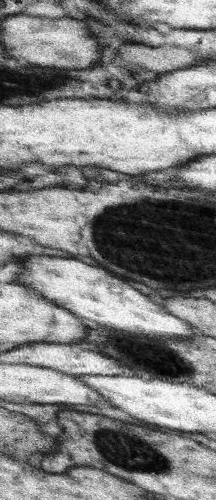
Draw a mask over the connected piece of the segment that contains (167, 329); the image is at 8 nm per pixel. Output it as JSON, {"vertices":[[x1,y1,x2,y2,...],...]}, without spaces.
{"vertices":[[30,256,22,258,18,263,26,267,26,274,20,274,16,283,22,283,26,287,60,303,60,305,74,310,81,317,92,318,100,324,118,328,118,330,133,331,136,334,146,336,166,336,172,340,182,338,194,338,200,333,190,321,174,315,162,302,154,302,148,294,140,292,132,284,124,282,116,274,102,266,92,266,88,262,82,262,80,256,70,258,54,258,52,256]]}

